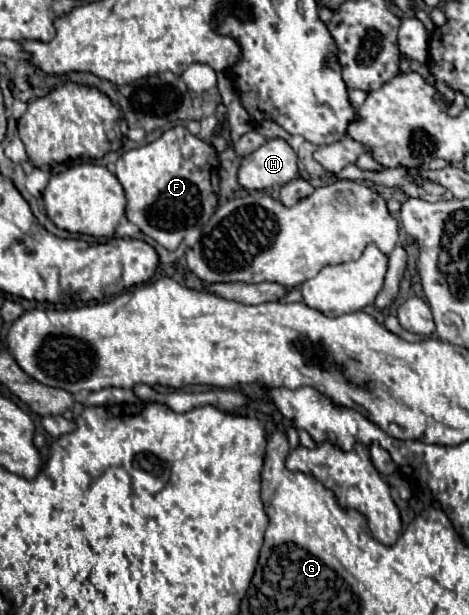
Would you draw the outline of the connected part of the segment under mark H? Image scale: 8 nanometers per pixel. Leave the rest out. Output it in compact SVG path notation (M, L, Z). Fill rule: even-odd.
M269 139L249 157L241 159L239 185L245 189L271 189L299 177L297 153L285 139Z

